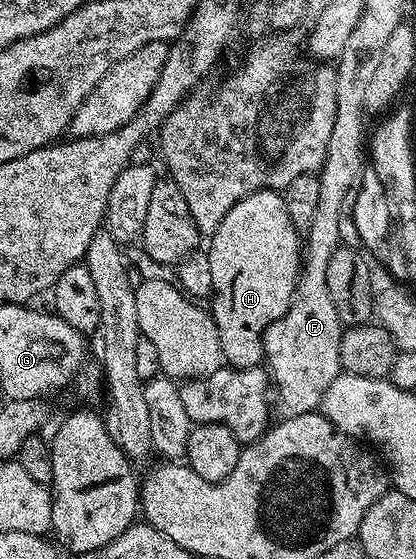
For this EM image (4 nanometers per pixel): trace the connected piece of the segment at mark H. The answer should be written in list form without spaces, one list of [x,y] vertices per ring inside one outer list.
[[[259,191],[258,193],[250,193],[242,201],[238,201],[238,205],[234,205],[234,209],[230,209],[230,213],[226,213],[226,217],[218,225],[218,229],[212,232],[210,242],[212,244],[206,248],[208,256],[208,264],[210,265],[210,277],[212,278],[212,293],[210,304],[210,314],[216,323],[216,328],[220,331],[220,340],[222,341],[222,353],[224,354],[224,362],[227,366],[234,368],[241,367],[258,367],[261,366],[264,357],[264,331],[274,321],[278,321],[286,313],[286,309],[292,300],[292,294],[296,288],[296,278],[300,276],[300,265],[302,262],[302,235],[301,232],[290,221],[290,213],[284,204],[284,196],[279,191]]]

